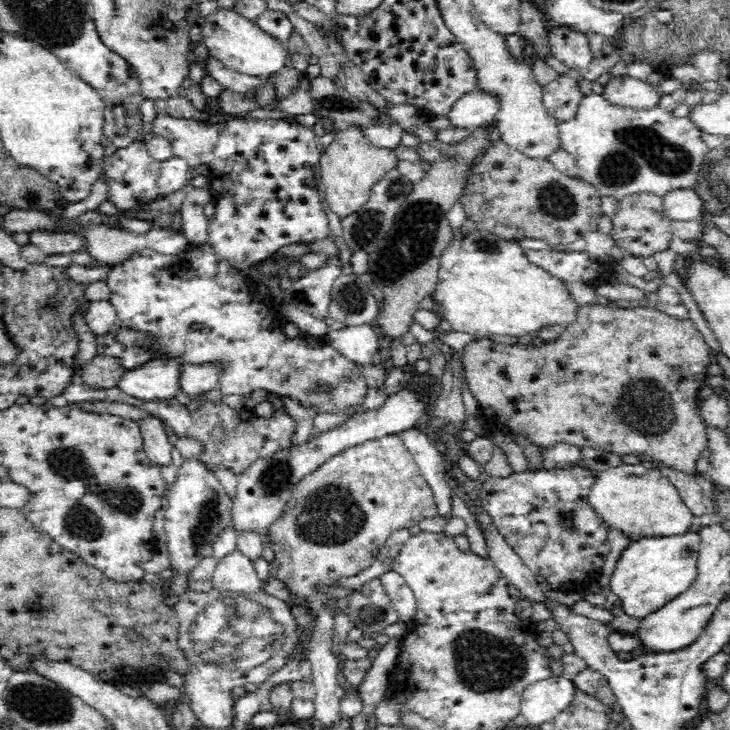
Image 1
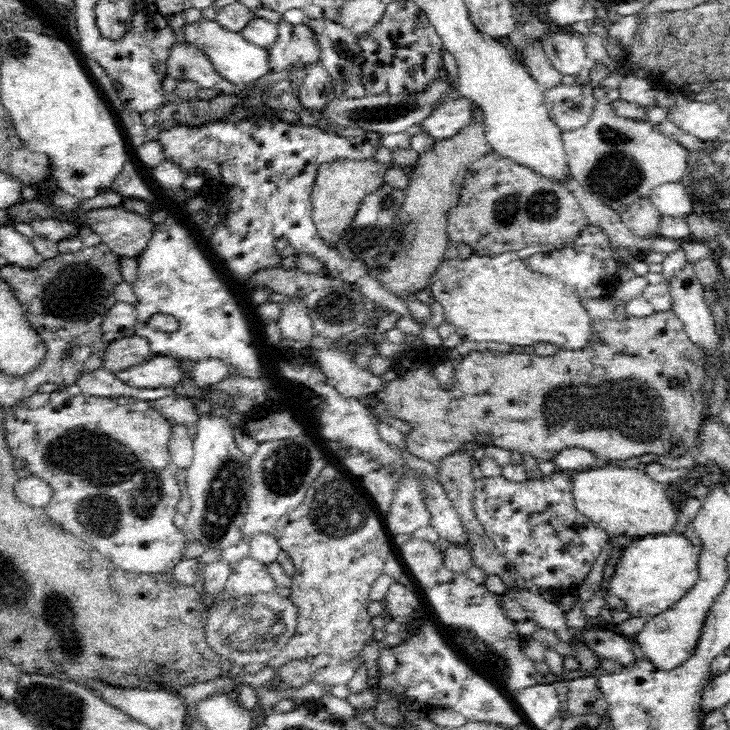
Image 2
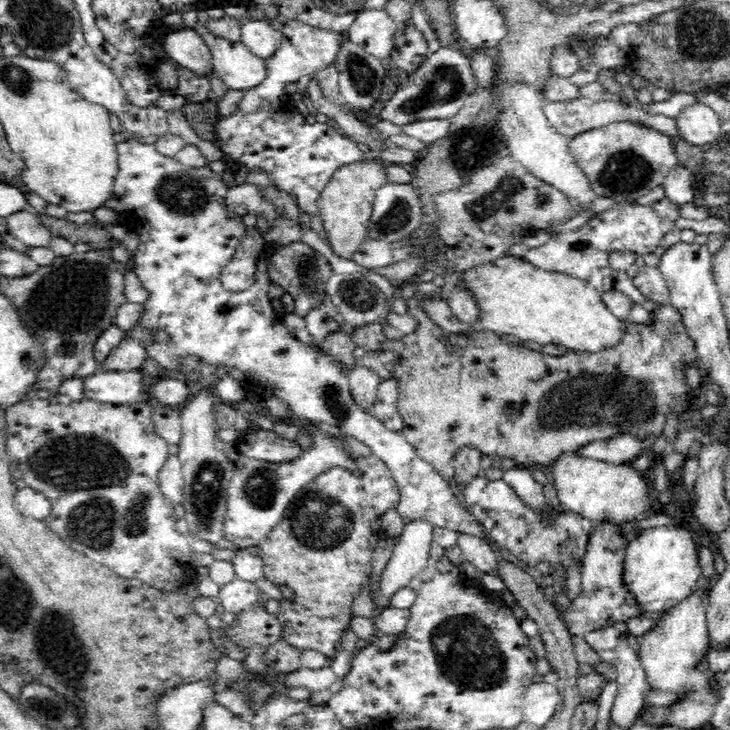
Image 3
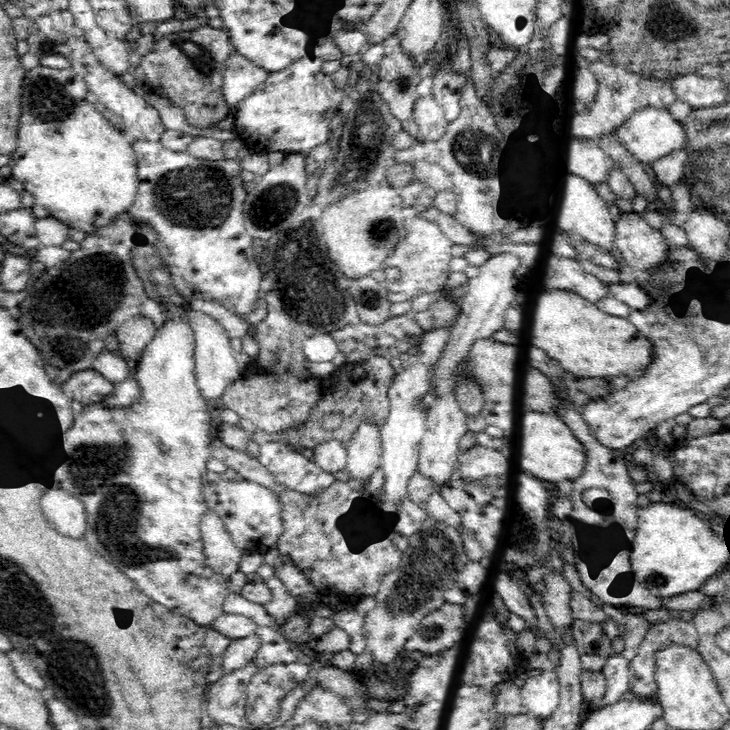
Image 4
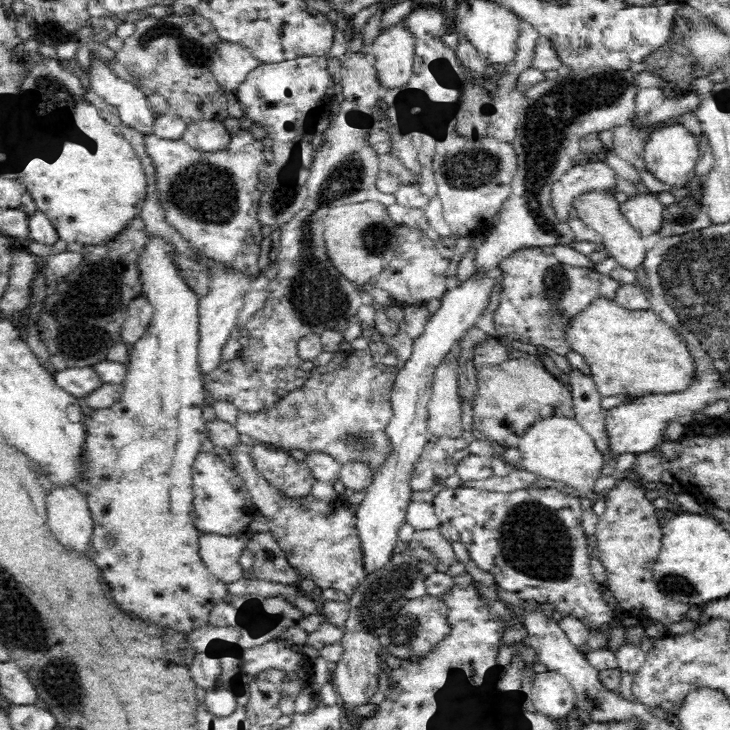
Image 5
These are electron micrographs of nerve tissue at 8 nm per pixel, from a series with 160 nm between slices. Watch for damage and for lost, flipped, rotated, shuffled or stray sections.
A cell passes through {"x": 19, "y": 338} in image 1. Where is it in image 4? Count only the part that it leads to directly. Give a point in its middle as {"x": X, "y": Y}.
{"x": 70, "y": 311}

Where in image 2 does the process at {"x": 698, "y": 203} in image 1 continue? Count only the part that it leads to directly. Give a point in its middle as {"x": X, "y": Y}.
{"x": 672, "y": 199}

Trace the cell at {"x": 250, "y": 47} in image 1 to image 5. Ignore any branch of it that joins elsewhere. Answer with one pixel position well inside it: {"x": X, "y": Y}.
{"x": 232, "y": 64}

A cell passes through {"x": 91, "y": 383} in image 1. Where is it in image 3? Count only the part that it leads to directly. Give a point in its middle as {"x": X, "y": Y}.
{"x": 129, "y": 355}

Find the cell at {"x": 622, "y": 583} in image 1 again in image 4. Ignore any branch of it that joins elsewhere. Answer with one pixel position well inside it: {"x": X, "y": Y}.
{"x": 676, "y": 549}

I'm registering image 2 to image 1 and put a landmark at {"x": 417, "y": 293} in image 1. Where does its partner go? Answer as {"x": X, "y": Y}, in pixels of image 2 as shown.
{"x": 404, "y": 302}

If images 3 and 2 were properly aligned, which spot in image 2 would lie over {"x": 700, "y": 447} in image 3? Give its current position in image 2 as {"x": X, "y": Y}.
{"x": 705, "y": 452}

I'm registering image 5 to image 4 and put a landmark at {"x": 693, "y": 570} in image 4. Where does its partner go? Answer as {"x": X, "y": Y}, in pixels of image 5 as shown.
{"x": 710, "y": 580}

